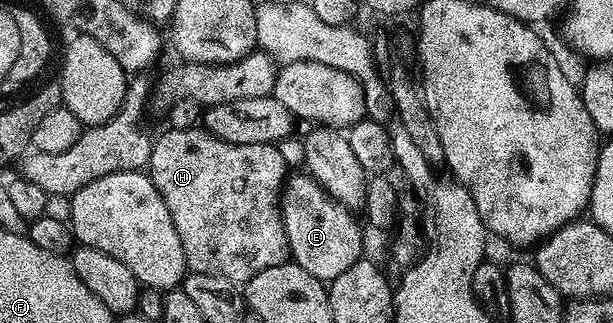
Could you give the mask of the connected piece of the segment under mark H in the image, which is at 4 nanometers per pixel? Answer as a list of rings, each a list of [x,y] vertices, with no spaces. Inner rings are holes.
[[[164,129],[163,135],[154,139],[151,147],[149,177],[157,192],[173,216],[173,228],[181,236],[181,248],[185,252],[187,269],[192,274],[225,276],[236,284],[246,284],[257,272],[273,268],[288,261],[287,237],[283,217],[279,215],[278,196],[289,168],[281,160],[278,145],[229,144],[207,133],[206,129]]]

